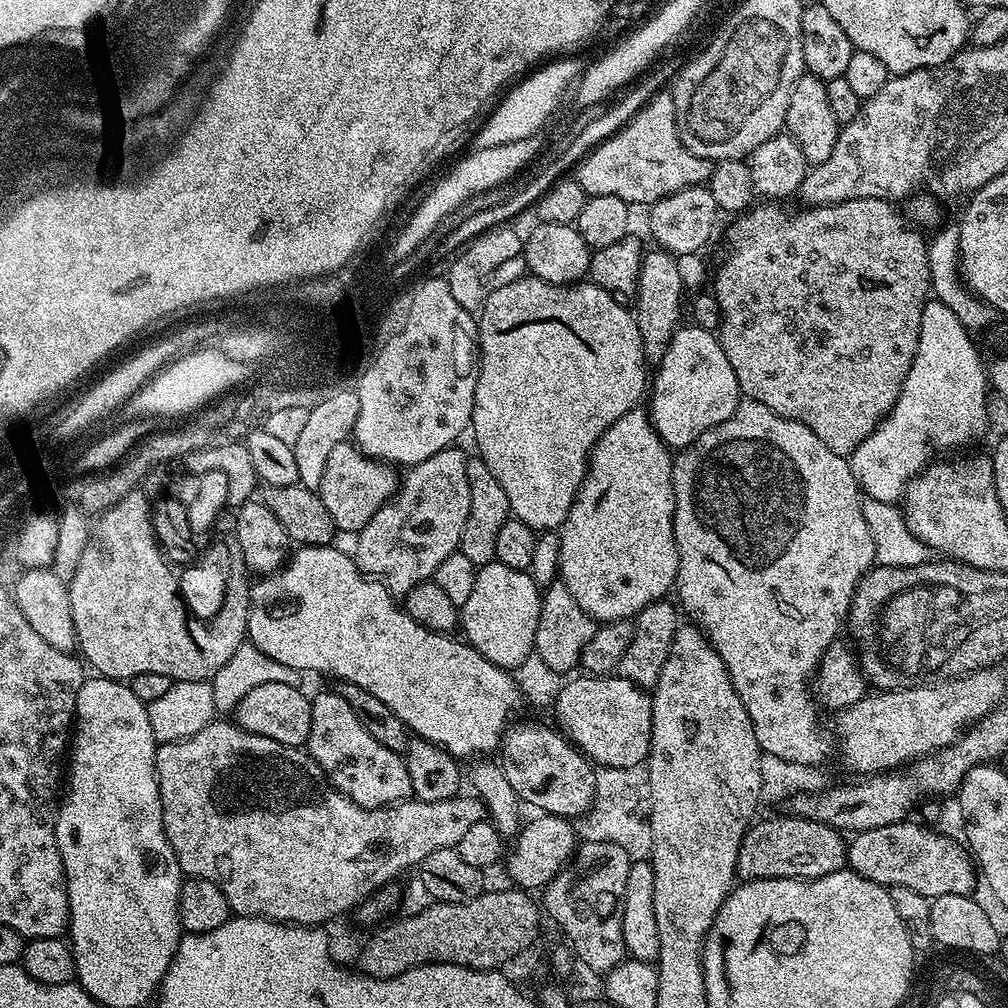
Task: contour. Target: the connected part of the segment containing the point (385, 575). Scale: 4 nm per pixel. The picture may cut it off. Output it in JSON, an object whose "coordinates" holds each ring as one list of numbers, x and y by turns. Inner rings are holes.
{"coordinates":[[460,446,451,448,443,448,438,454,434,454,430,458,426,458,426,462,421,464,413,464,407,469,408,477,399,481,395,496,388,500,382,506,382,510,378,510,378,514,374,514,374,518,370,518,370,522,366,522,366,526,361,528,356,540,356,552,354,551,354,559,357,568,369,577,375,578,397,598,407,596,410,590,414,590,414,586,424,583,426,580,433,579,438,570,438,566,442,566,442,561,445,558,450,558,450,554,454,554,460,547,460,539,462,538,462,526,466,526,466,517,470,514,470,484,466,478,466,466,468,465,469,457,464,456,464,452]]}

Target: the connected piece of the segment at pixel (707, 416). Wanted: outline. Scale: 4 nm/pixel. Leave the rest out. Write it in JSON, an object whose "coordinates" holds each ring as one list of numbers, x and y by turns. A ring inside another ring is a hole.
{"coordinates":[[695,326,677,327,666,354,660,359,655,369,656,377,650,380,650,395,646,400,646,411,652,421,654,430,662,438,662,442,672,450,689,448,698,437,706,434,714,426,726,422,739,406,742,393,738,386,738,378,734,374,734,366,726,359,726,350,722,350,715,331]]}

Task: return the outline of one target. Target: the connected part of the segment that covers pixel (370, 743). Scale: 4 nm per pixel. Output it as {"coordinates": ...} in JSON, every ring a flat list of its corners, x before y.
{"coordinates":[[332,690,332,692,320,692,317,696,313,695,311,701,310,738,306,751,313,762,324,771,325,776,328,777,328,783,333,788,337,788,343,796,349,796,359,808,387,808,389,804,399,804,401,800,407,800,412,796,410,774,404,764,403,755,386,750,382,742,374,739,370,730,362,726,358,714,344,697]]}

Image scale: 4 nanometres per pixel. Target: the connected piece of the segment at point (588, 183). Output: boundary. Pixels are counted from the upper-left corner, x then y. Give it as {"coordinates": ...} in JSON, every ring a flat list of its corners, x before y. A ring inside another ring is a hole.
{"coordinates":[[661,90,615,135,601,141,580,160,574,179,588,196,617,196,630,206,651,206,678,190,707,185,712,166,713,161,698,158,682,146,674,98,671,91]]}

